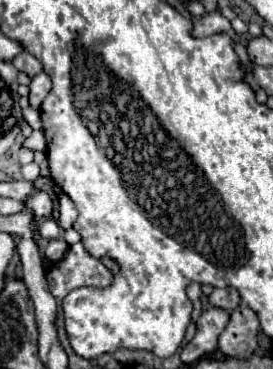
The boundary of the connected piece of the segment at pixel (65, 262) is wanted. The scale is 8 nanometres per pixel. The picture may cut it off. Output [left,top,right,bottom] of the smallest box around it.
[46,242,114,328]

